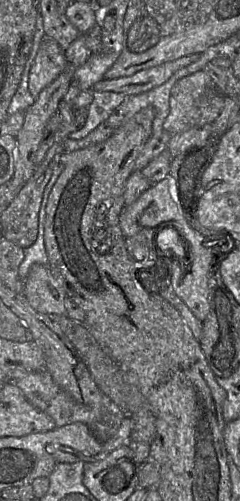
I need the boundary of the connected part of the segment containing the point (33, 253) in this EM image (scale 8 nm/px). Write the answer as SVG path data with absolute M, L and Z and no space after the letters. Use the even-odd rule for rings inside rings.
M58 162L54 169L52 176L45 186L43 192L43 198L41 201L40 211L39 211L39 223L38 223L38 235L35 242L29 246L24 248L24 260L22 261L19 267L19 278L20 280L25 280L27 277L30 267L33 264L42 264L48 265L48 257L45 249L44 243L44 227L45 227L45 220L46 220L46 205L48 202L49 194L61 172L64 169L64 165L61 162Z

